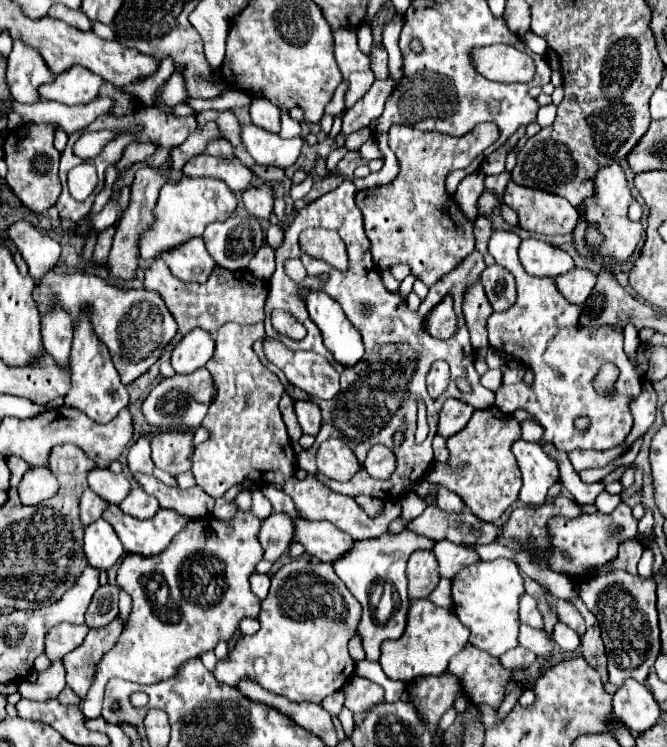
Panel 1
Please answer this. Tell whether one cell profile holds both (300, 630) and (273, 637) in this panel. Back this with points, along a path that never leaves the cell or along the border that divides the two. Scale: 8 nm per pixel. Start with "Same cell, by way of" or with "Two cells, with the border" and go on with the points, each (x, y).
Same cell, by way of (286, 629)

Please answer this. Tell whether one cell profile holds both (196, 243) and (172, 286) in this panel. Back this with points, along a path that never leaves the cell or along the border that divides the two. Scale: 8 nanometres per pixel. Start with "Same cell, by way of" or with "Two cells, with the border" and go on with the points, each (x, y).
Two cells, with the border (158, 257), (168, 265), (170, 271), (178, 279), (189, 282), (206, 282), (209, 274), (217, 266)

